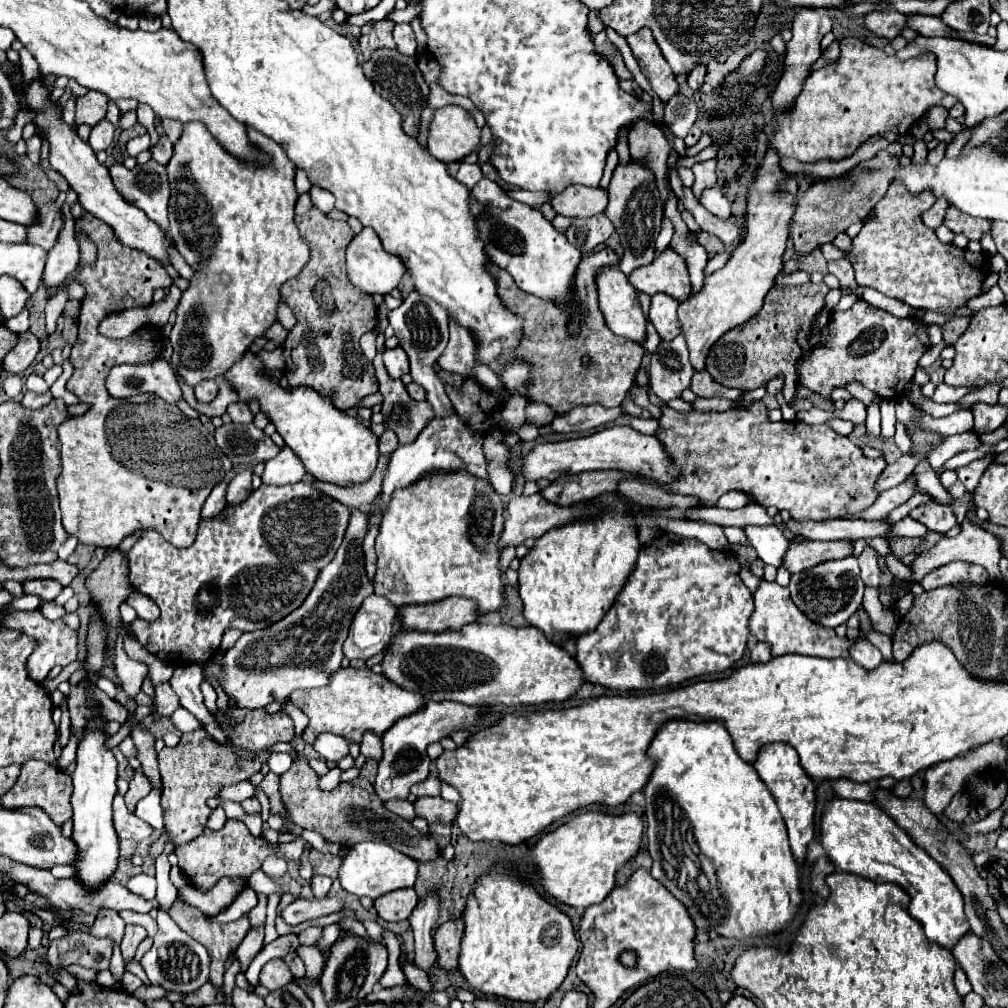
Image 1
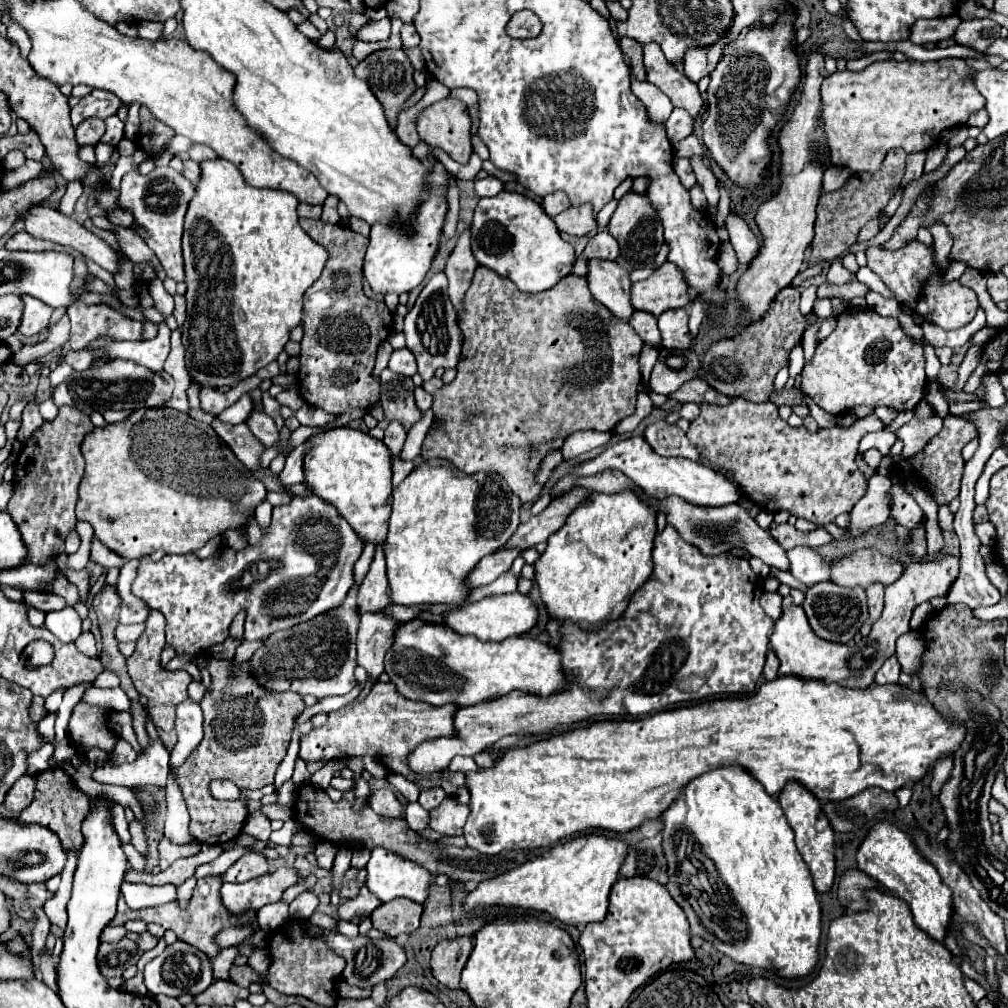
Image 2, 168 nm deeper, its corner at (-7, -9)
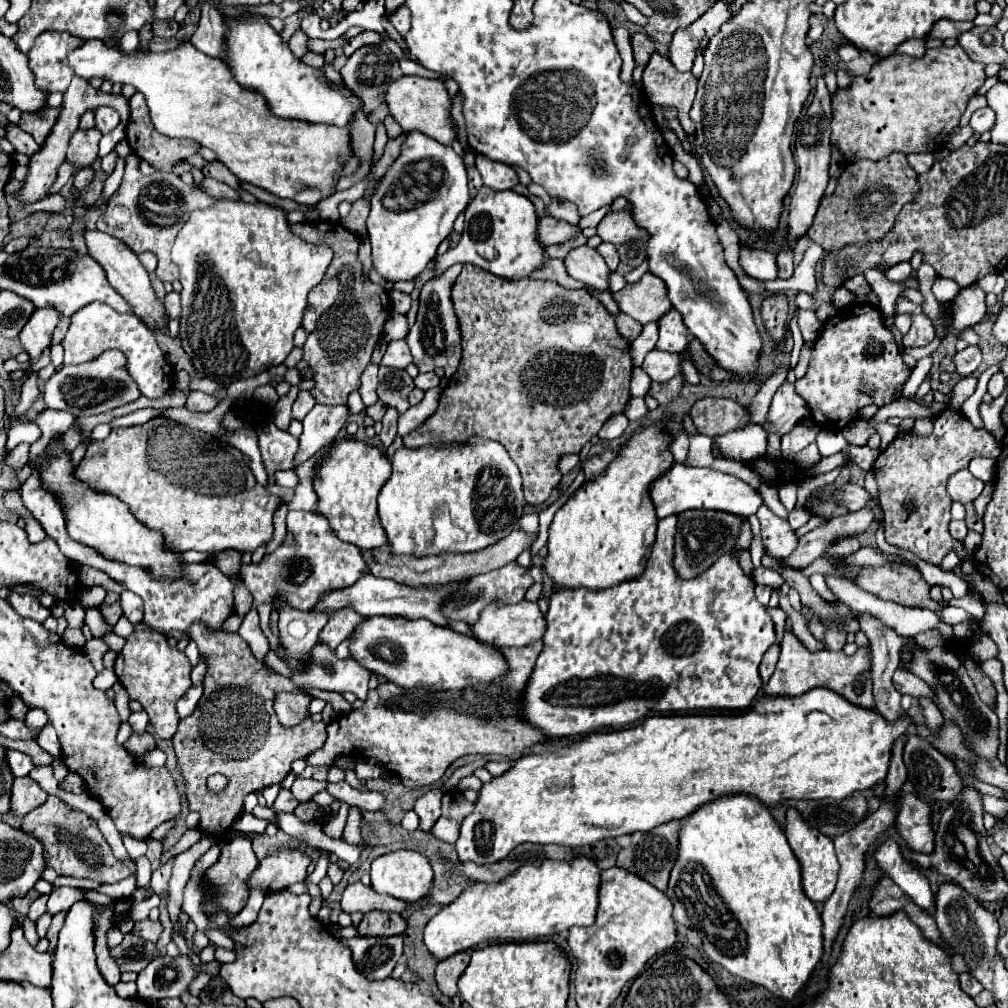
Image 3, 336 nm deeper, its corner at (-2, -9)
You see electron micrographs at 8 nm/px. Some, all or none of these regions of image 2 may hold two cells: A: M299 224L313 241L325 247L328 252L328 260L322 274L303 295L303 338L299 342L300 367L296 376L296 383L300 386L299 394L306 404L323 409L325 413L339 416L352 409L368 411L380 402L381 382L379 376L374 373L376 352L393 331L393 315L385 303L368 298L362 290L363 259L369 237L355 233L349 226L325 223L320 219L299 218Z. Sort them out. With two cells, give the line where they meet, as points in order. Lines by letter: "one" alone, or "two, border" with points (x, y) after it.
A: one

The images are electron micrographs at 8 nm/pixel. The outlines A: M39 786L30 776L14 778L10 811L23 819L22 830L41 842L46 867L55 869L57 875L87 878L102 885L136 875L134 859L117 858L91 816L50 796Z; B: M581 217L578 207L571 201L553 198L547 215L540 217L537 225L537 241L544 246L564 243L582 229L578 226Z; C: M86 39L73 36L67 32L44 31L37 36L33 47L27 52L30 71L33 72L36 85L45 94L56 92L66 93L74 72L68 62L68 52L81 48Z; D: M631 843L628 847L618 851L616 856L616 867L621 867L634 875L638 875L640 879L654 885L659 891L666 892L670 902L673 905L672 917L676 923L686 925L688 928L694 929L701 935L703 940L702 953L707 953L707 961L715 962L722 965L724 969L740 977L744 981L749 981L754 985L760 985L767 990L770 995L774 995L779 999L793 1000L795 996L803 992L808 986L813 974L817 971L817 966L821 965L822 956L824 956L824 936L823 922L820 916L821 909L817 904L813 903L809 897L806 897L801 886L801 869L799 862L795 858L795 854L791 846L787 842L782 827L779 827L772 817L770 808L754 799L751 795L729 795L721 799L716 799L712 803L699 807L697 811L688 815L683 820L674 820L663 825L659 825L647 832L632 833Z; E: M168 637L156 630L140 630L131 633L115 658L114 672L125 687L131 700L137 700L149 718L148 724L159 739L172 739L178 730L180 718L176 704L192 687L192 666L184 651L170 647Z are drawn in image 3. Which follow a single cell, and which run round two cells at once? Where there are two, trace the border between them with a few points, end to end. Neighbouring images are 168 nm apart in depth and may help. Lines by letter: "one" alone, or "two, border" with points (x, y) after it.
A: two, border (49, 795), (43, 802), (21, 817)
B: two, border (547, 215), (562, 220), (577, 226)
C: one
D: two, border (682, 820), (677, 831), (677, 855), (669, 873), (666, 891)
E: one

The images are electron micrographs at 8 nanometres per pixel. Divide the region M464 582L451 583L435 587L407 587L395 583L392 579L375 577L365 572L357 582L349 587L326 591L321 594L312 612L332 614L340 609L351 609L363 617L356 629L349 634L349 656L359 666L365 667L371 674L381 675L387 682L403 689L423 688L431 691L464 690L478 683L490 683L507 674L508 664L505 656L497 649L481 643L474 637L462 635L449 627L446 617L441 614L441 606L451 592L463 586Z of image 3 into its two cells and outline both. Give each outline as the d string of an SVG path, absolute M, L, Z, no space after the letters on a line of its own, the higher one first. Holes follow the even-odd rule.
M367 571L349 587L326 591L325 594L321 594L316 606L313 606L311 611L332 614L340 611L340 609L348 608L356 611L363 618L373 617L374 615L406 617L412 620L424 618L429 619L434 625L449 628L447 618L441 614L441 606L446 597L463 584L464 582L457 582L445 586L414 588L395 583L392 579L375 577Z
M374 615L363 618L348 638L349 656L359 666L403 689L462 691L501 678L508 670L505 656L491 645L457 633L450 627L434 625L429 619Z

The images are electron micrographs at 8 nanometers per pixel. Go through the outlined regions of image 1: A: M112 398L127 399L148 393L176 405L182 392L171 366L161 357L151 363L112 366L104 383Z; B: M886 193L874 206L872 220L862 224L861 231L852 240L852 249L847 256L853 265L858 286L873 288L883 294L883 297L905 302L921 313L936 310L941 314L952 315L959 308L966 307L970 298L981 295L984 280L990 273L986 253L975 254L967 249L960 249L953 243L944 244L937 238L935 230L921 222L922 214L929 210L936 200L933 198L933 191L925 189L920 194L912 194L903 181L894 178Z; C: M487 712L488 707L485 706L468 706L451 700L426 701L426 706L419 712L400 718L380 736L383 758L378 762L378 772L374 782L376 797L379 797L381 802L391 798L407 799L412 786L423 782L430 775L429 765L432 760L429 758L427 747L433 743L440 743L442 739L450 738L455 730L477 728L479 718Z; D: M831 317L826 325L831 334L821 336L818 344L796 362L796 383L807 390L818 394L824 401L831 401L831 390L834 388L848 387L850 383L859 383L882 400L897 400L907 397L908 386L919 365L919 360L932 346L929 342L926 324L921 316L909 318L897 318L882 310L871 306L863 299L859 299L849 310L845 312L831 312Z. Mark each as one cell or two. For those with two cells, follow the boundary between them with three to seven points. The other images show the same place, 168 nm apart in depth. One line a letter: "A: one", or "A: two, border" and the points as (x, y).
A: one
B: one
C: one
D: one

